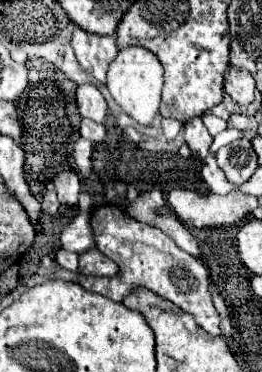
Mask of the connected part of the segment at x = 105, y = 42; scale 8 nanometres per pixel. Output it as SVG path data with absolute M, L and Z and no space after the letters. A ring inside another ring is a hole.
M75 27L73 31L73 49L77 55L77 61L81 67L93 75L99 83L105 83L105 73L109 63L117 55L117 45L111 35L95 35L81 31L81 27Z

